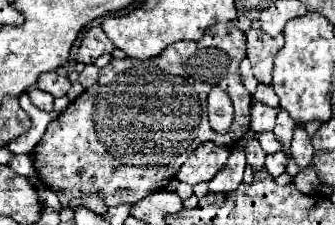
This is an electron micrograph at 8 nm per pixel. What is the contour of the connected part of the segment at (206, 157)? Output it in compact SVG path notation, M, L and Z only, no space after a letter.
M202 143L196 147L196 151L188 157L188 161L178 169L176 179L184 181L188 185L198 185L210 181L228 159L230 151L226 147L220 147L216 143Z

